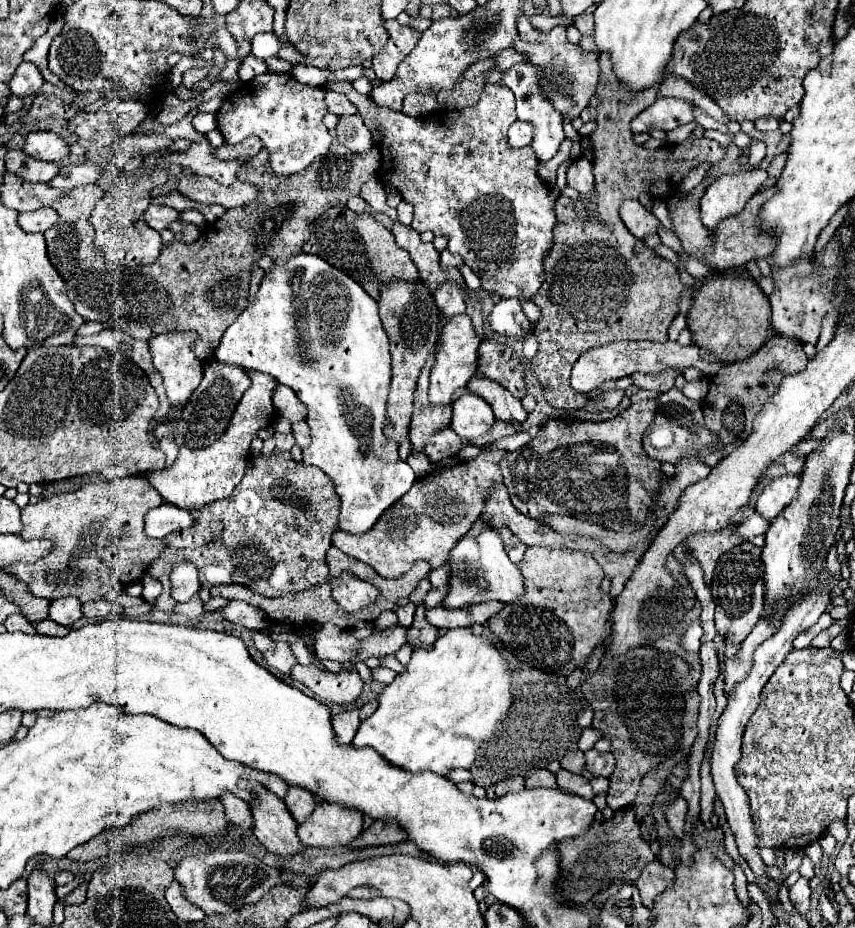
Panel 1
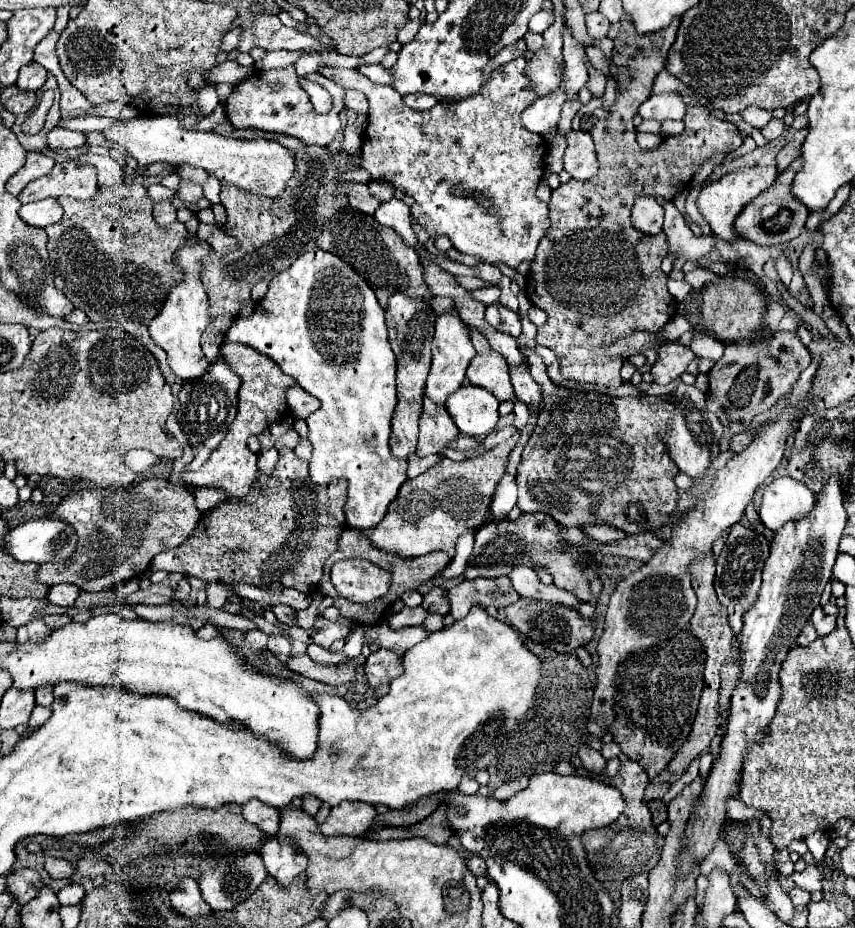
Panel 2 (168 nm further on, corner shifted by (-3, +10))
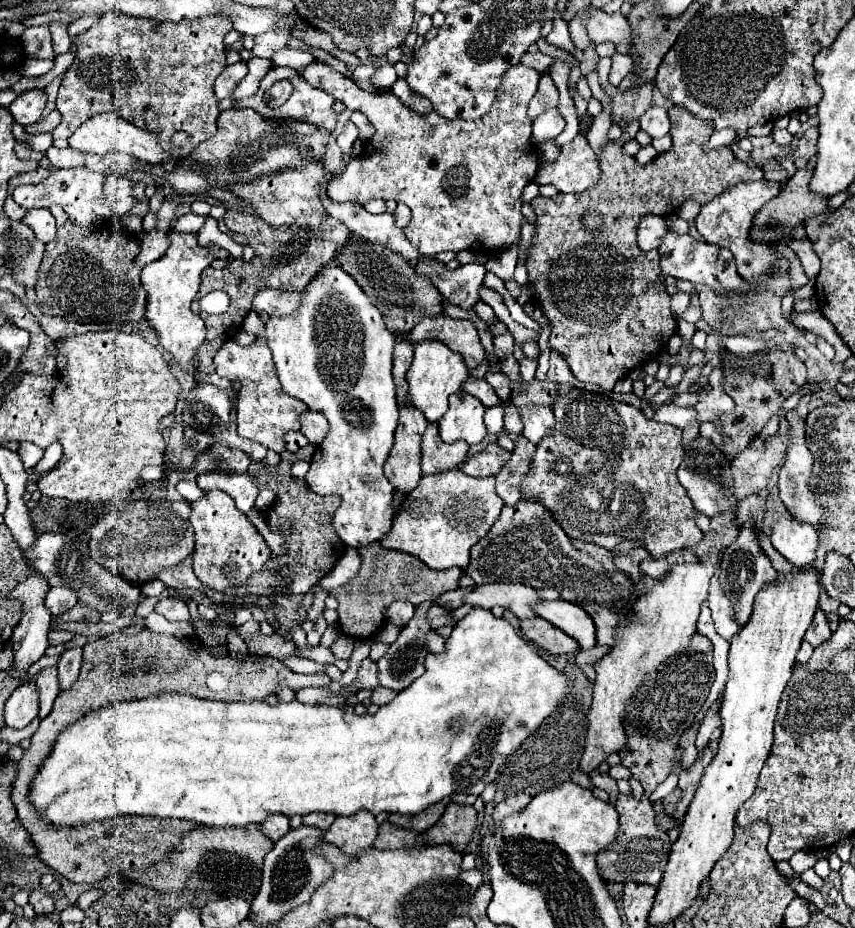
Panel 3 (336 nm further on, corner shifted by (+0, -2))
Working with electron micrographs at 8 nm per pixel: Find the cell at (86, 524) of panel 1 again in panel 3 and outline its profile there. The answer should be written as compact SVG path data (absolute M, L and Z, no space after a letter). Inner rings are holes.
M184 499L176 503L134 501L120 513L106 515L90 527L90 555L94 561L120 573L134 585L156 579L160 571L192 555L196 539L188 515L188 503Z

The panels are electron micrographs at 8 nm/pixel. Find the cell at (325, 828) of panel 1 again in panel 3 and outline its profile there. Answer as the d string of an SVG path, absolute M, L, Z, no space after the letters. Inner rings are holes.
M354 813L352 817L338 817L324 839L334 843L348 855L362 855L374 845L378 837L378 823L372 813Z

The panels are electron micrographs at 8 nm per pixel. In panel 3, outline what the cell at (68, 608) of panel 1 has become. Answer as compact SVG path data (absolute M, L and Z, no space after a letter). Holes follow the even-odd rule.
M52 587L46 597L46 607L52 615L60 615L60 613L72 609L76 603L78 603L78 597L68 587Z

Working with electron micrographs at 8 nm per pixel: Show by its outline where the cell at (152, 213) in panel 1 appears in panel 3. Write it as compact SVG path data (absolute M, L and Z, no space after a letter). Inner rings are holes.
M150 231L150 233L146 233L146 239L140 245L140 253L134 261L136 261L136 265L144 267L144 265L156 261L156 257L162 257L166 253L166 249L168 249L168 235Z

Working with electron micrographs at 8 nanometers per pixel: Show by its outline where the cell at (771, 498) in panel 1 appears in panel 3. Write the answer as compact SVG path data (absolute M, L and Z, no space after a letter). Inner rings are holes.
M794 517L778 519L772 527L772 545L792 567L800 569L814 563L818 535L812 525L800 523Z

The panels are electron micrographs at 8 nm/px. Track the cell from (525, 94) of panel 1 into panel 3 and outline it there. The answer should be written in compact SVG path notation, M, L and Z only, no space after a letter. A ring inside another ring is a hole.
M558 11L558 15L556 15L556 19L554 19L554 27L552 27L552 31L550 31L550 35L546 37L546 41L550 43L550 45L556 45L559 49L563 49L568 53L576 55L576 58L581 61L582 52L577 52L572 39L570 39L570 31L568 31L568 23L560 17L560 11Z

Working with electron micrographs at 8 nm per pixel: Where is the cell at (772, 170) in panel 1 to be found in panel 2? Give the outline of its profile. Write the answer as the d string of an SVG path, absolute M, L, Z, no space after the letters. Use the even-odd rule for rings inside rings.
M807 129L797 131L793 135L793 139L789 143L785 143L785 147L779 151L779 155L777 155L777 171L779 173L799 157L799 151L801 151L801 145L803 145L805 137L807 137Z

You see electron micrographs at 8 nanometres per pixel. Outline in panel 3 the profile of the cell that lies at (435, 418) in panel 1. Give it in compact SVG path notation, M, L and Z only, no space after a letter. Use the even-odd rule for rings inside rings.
M430 423L424 437L422 437L422 473L436 475L442 471L456 469L466 461L468 443L456 441L452 445L444 443L438 435L436 423Z

